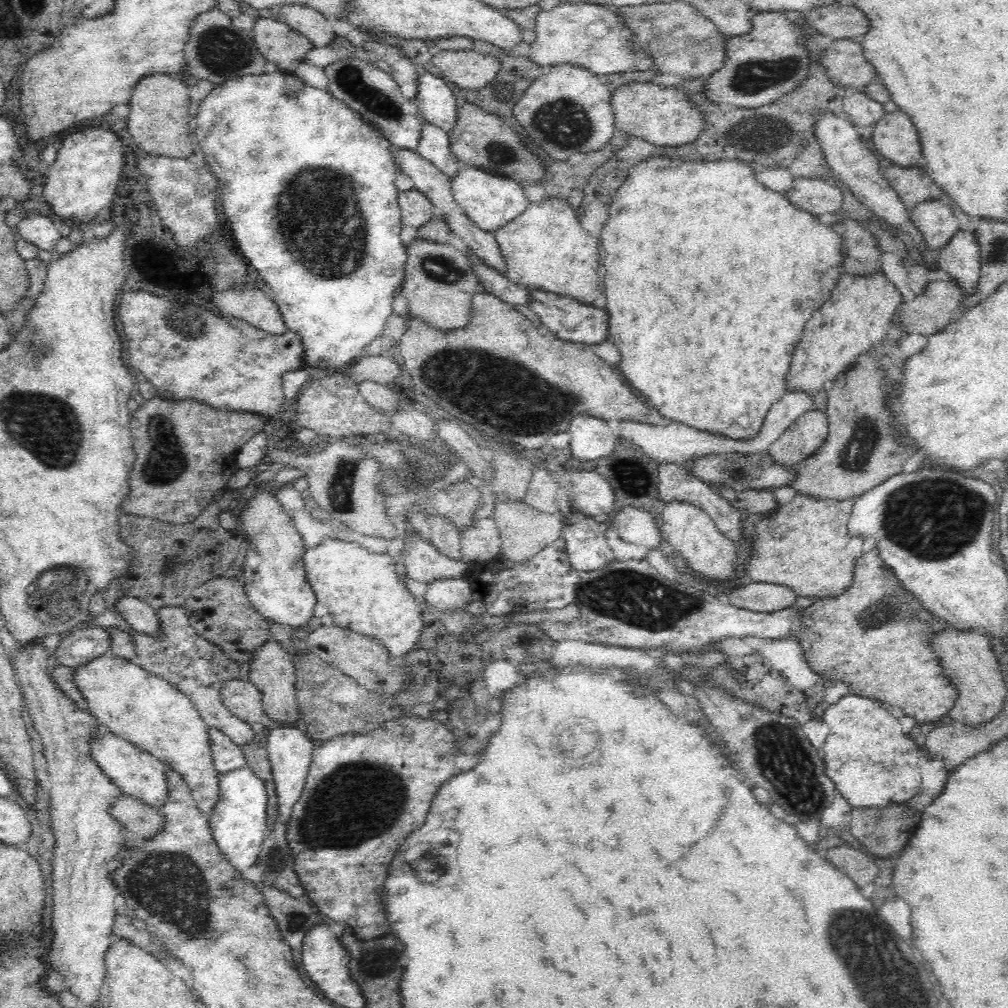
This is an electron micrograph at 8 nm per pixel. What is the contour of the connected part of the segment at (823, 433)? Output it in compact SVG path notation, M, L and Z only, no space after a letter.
M813 408L794 420L787 431L769 446L768 455L786 466L814 455L829 435L827 414Z

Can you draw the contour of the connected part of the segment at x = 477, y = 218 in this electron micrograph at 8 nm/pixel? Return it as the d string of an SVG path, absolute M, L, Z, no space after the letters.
M462 164L458 168L454 178L450 180L450 186L454 200L462 206L466 216L485 231L497 231L506 226L519 214L522 214L529 205L521 182L469 164Z

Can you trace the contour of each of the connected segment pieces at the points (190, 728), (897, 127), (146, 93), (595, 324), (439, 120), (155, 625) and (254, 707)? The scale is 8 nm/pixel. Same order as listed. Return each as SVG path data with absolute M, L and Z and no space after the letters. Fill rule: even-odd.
M99 656L77 667L74 676L74 682L87 702L88 711L97 718L106 731L150 753L169 769L172 768L178 772L190 787L193 800L202 814L214 813L214 808L220 800L219 784L222 774L216 770L213 763L209 727L190 698L162 677L144 670L137 661L129 661L120 657Z
M900 110L885 113L876 123L871 138L876 150L901 167L916 166L921 154L919 132L911 117Z
M150 74L142 78L130 96L126 138L130 138L147 154L165 154L189 158L194 152L192 116L189 113L188 85L172 74Z
M530 290L528 292L527 306L530 307L534 314L538 315L538 319L542 324L550 332L554 332L556 337L562 341L594 345L607 340L609 317L605 309L586 305L575 298L556 294L549 290Z
M431 68L418 74L418 92L411 99L423 120L450 132L454 128L458 106L454 93L439 73Z
M122 597L116 604L117 611L138 633L157 637L161 633L157 610L145 604L138 597Z
M248 678L226 681L221 688L221 697L224 706L236 718L251 725L264 720L262 692Z

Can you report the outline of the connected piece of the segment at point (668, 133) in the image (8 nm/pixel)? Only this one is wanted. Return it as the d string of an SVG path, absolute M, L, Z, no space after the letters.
M636 81L612 87L611 93L610 108L614 113L615 128L657 147L677 147L692 142L705 126L700 109L684 95L682 89Z

